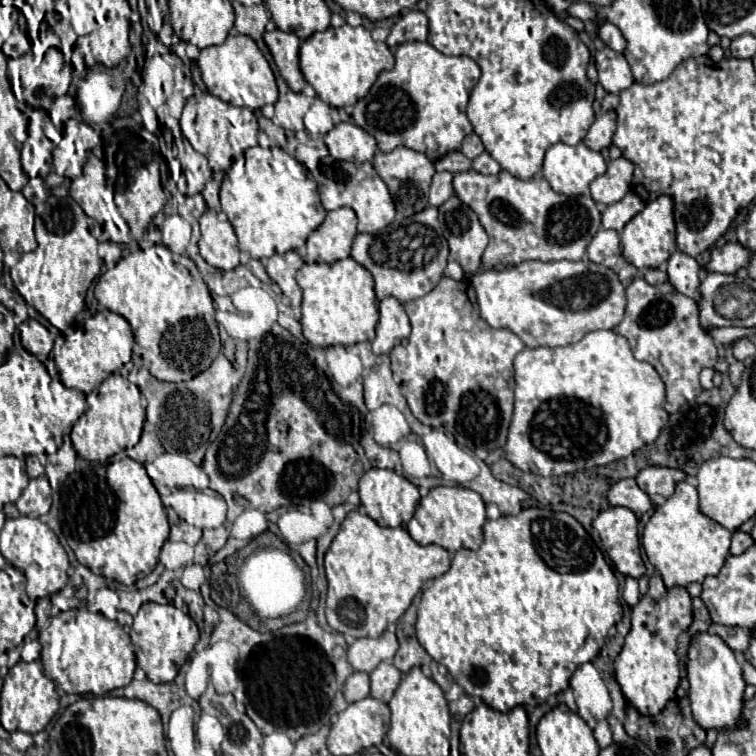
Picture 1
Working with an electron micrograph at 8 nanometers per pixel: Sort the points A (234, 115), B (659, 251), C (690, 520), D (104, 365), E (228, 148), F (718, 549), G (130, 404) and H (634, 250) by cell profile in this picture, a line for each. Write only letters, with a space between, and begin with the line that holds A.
A E
B H
C F
D
G

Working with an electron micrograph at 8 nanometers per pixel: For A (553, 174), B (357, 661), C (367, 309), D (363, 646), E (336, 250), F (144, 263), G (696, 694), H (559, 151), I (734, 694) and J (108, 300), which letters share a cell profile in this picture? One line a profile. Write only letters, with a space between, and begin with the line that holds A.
A H
B D
C
E
F J
G I

